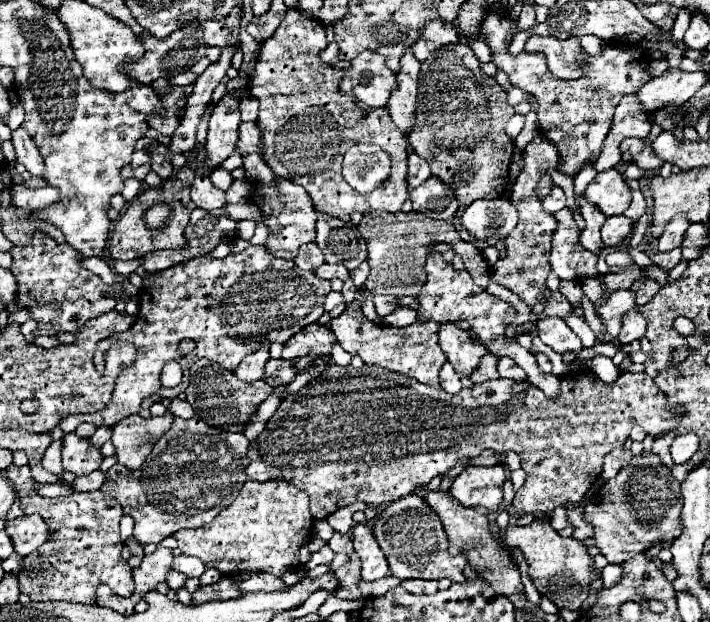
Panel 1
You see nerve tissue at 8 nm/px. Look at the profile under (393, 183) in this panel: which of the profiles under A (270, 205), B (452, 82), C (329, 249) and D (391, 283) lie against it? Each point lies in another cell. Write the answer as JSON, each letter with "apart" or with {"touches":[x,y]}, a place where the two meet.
{"A":{"touches":[303,189]},"B":{"touches":[407,141]},"C":{"touches":[328,214]},"D":{"touches":[381,210]}}

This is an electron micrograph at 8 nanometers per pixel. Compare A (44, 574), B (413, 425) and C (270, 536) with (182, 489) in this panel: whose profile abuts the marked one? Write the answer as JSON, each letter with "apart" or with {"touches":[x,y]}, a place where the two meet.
{"A":{"touches":[115,499]},"B":{"touches":[247,461]},"C":{"touches":[216,515]}}

